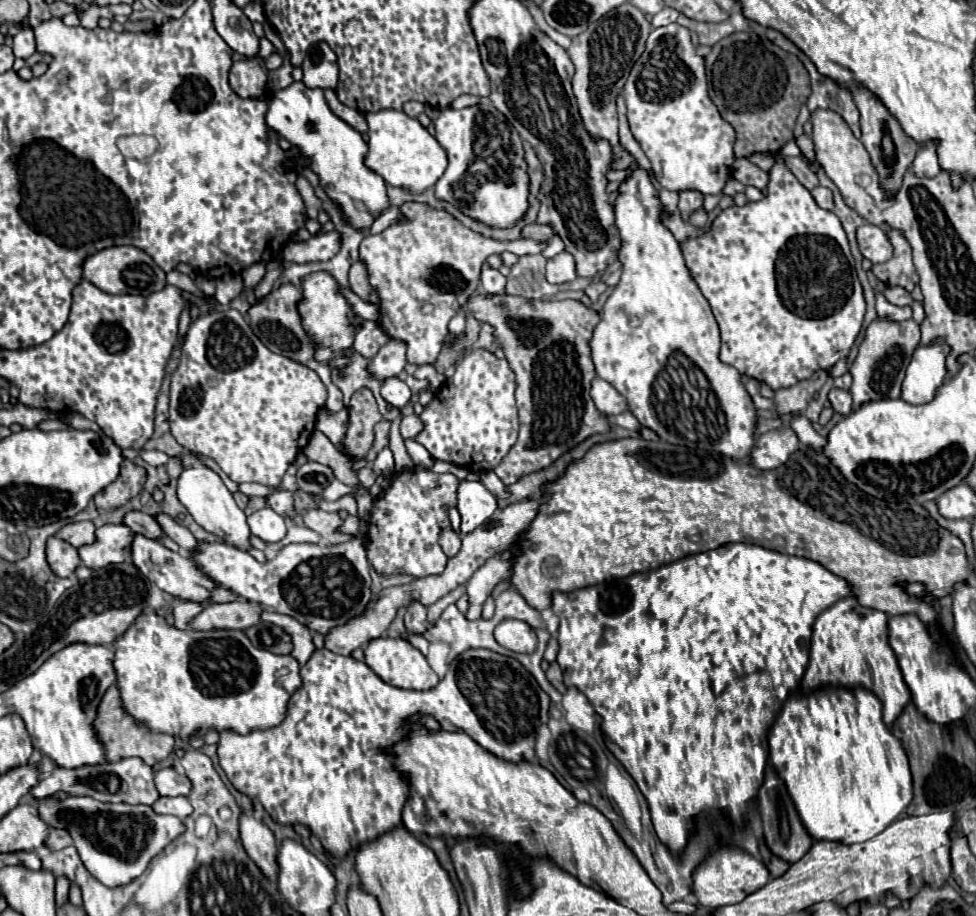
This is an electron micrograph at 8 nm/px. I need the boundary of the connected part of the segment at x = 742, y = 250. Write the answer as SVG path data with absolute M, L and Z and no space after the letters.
M777 156L777 162L769 172L769 190L767 190L763 200L749 202L743 208L733 206L733 208L723 210L715 218L715 222L711 224L709 232L705 232L705 234L701 234L697 238L687 238L681 244L681 250L683 250L683 256L685 256L687 268L691 272L691 278L697 282L701 294L707 298L707 302L709 302L709 306L713 310L713 316L715 316L715 320L719 324L719 330L721 330L721 360L725 364L737 368L739 374L751 376L751 378L755 378L759 382L765 382L771 390L789 388L789 386L793 386L793 384L797 384L801 380L809 380L813 376L813 372L817 372L817 370L831 370L837 360L841 360L841 358L845 358L849 354L851 346L855 344L855 340L857 340L857 336L861 332L863 316L865 316L865 300L863 300L861 284L859 284L857 274L855 274L855 260L851 256L845 230L843 230L839 218L833 212L823 210L823 208L819 208L815 204L811 192L805 190L797 182L797 178L783 164L781 156Z

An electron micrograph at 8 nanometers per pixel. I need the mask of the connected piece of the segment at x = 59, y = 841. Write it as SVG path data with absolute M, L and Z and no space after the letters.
M51 828L51 830L49 830L49 838L45 840L45 846L47 846L49 850L61 850L61 848L71 846L71 844L73 844L73 842L69 840L69 832L57 830L57 828Z

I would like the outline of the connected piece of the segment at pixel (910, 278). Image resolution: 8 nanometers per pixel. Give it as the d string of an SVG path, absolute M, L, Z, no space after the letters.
M895 228L887 230L887 238L893 246L893 256L885 264L875 264L873 274L887 286L901 286L907 292L913 292L913 288L919 284L919 276L913 266L911 246L903 232Z

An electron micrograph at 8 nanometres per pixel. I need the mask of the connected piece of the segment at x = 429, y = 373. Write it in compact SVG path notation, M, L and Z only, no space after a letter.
M423 364L423 366L417 366L417 370L415 370L415 374L413 374L417 380L437 380L437 382L443 382L445 378L441 376L441 374L437 374L437 370L435 370L435 366L433 364Z

